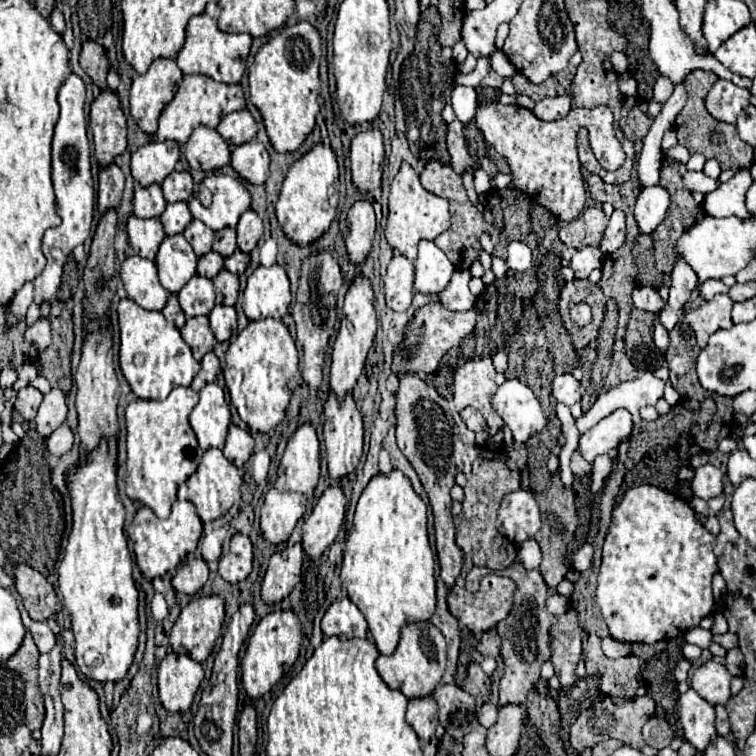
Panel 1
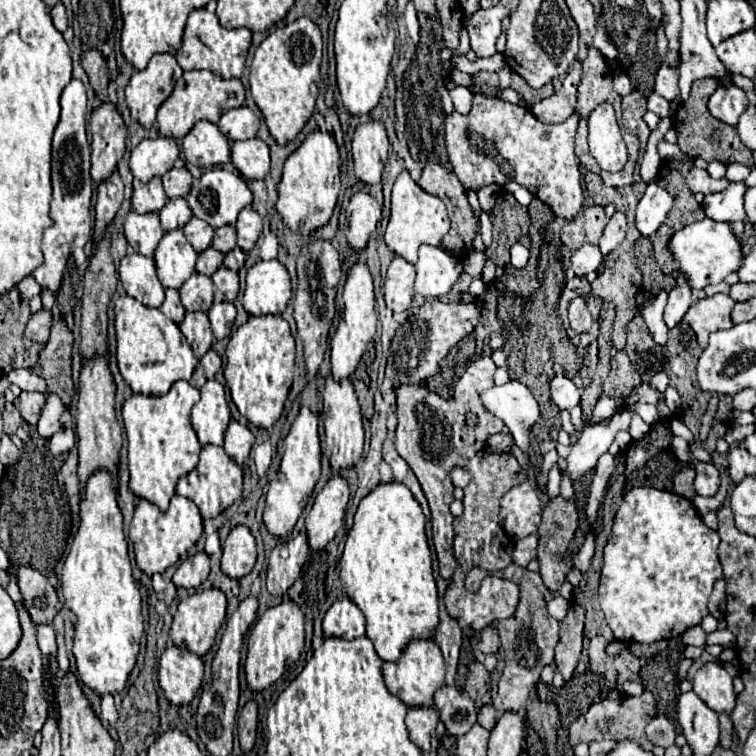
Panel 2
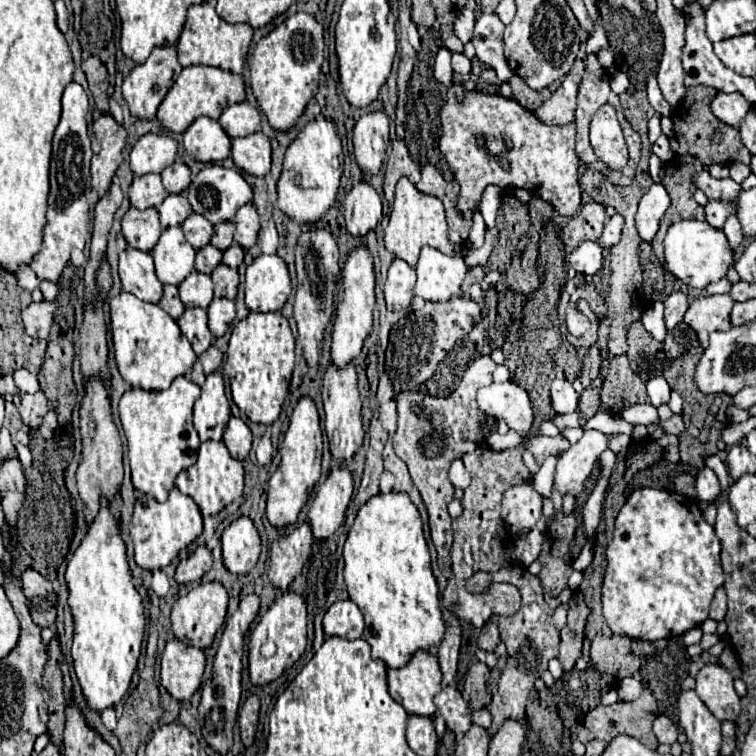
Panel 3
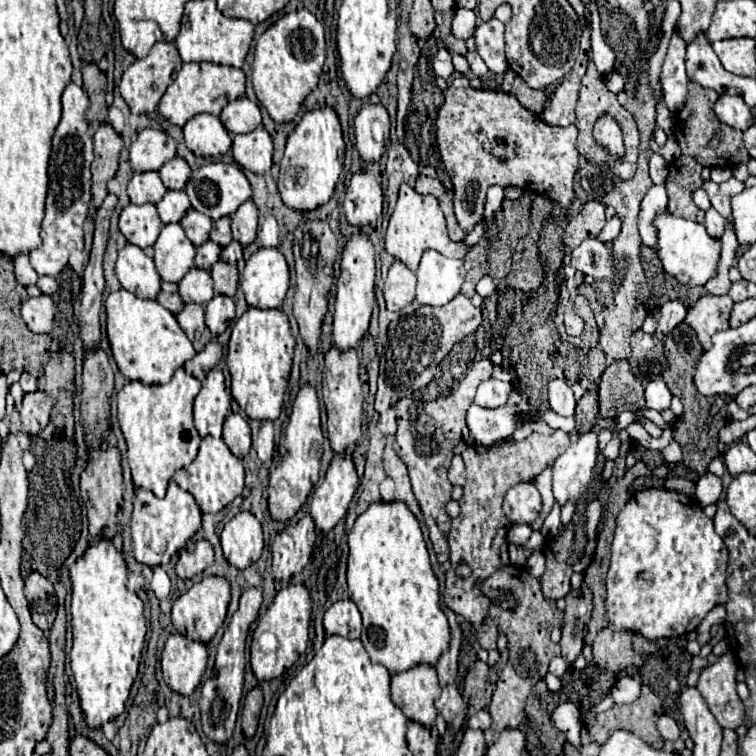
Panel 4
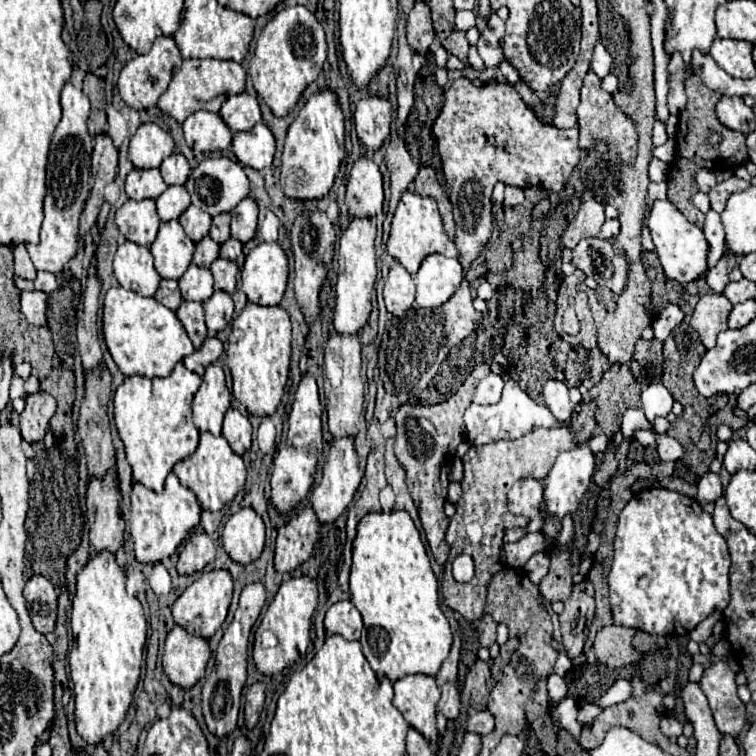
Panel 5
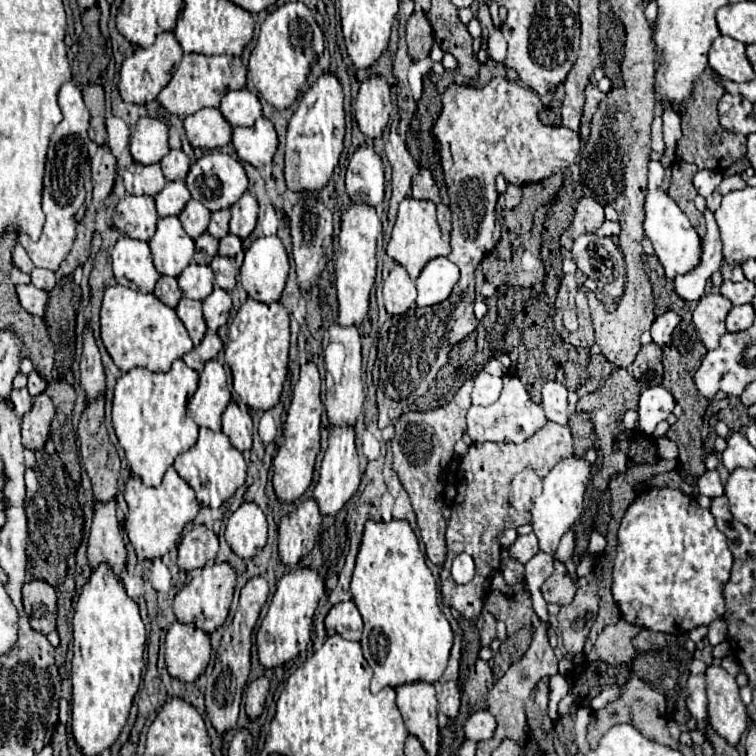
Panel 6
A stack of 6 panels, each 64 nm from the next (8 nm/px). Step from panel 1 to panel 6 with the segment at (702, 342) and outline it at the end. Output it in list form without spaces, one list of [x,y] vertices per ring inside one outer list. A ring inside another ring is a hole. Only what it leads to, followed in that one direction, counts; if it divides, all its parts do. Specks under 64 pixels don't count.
[[[706,294],[698,300],[698,306],[692,312],[692,322],[708,350],[720,344],[720,336],[726,334],[724,318],[730,312],[732,302],[722,294]]]

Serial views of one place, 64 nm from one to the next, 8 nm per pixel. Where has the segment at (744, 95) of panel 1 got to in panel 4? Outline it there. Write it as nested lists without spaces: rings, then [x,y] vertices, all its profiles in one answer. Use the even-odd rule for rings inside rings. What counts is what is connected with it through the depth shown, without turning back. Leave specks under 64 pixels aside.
[[[720,96],[718,102],[714,104],[714,112],[720,122],[742,132],[754,124],[754,114],[744,104],[742,96]]]

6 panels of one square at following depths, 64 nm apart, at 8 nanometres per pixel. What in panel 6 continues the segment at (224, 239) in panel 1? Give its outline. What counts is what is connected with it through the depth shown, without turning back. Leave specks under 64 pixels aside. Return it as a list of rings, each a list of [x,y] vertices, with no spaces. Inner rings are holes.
[[[222,208],[218,212],[212,214],[210,224],[208,224],[208,234],[212,234],[214,238],[222,238],[228,234],[228,220],[230,220],[230,210]]]

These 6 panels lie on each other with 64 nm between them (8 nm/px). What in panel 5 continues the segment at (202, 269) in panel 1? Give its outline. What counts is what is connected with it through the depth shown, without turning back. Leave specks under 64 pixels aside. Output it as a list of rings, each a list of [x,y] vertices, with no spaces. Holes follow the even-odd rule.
[[[206,236],[204,240],[196,242],[196,252],[194,252],[192,264],[208,268],[218,258],[218,250],[220,250],[220,244],[214,242],[210,236]]]

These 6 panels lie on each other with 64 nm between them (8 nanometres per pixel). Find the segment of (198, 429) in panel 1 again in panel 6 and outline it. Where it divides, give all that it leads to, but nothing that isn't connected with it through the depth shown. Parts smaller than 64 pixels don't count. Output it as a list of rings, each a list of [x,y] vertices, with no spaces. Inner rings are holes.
[[[210,360],[200,372],[198,390],[188,402],[188,410],[198,426],[220,430],[220,416],[230,398],[224,366],[218,360]]]

